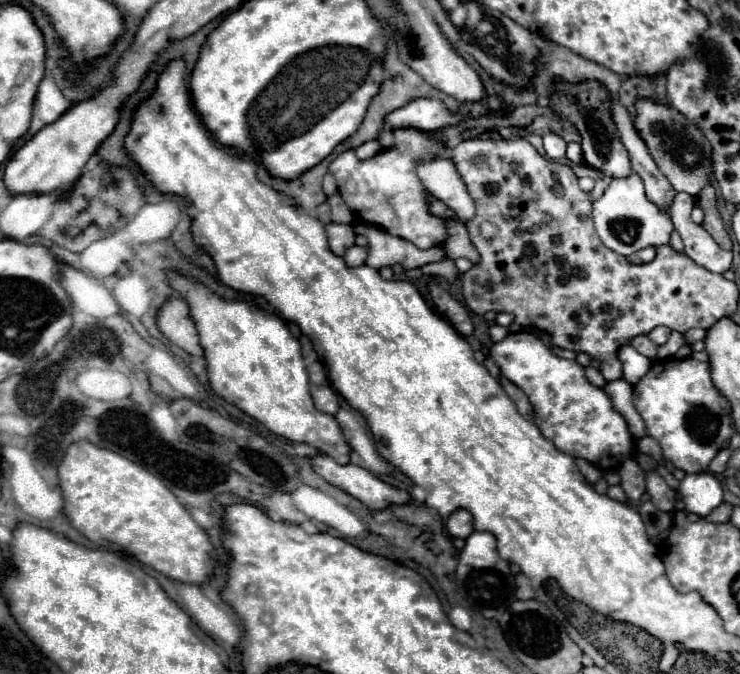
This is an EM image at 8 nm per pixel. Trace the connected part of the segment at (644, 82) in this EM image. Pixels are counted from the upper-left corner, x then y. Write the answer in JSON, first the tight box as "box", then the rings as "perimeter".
{"box":[618,76,666,114],"perimeter":[[[634,76],[626,78],[622,82],[622,88],[618,90],[618,100],[622,106],[634,114],[634,98],[654,98],[658,102],[666,102],[666,76],[658,78],[646,78],[646,76]]]}

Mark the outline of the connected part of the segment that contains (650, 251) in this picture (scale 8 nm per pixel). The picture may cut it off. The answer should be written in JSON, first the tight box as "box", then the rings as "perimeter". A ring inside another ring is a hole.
{"box":[628,246,656,264],"perimeter":[[[650,246],[650,248],[644,248],[644,250],[628,256],[628,260],[630,260],[630,262],[636,262],[636,264],[642,264],[642,262],[650,262],[654,256],[656,256],[656,248]]]}

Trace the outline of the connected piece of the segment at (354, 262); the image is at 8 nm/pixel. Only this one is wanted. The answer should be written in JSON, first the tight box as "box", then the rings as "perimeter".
{"box":[344,246,368,268],"perimeter":[[[352,246],[352,248],[348,248],[348,252],[344,256],[344,262],[346,262],[346,266],[356,268],[356,266],[362,266],[366,262],[366,256],[368,256],[368,248]]]}

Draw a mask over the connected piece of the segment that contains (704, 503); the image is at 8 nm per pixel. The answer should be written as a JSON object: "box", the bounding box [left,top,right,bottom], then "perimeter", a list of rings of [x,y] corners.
{"box":[678,474,722,516],"perimeter":[[[686,474],[678,488],[684,506],[688,512],[698,516],[708,516],[716,506],[722,504],[722,486],[720,482],[708,474]]]}

